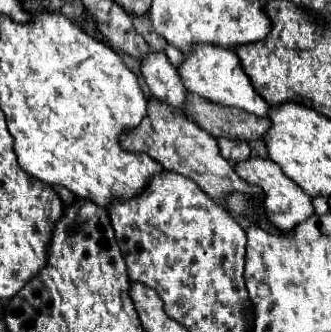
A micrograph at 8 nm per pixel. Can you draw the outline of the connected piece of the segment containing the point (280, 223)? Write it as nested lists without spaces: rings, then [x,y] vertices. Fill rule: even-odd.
[[[253,157],[253,159],[247,159],[247,161],[241,161],[235,165],[235,171],[241,179],[245,179],[249,185],[257,185],[263,189],[265,193],[265,215],[267,219],[277,227],[277,229],[283,229],[283,231],[291,231],[295,229],[297,223],[303,223],[307,221],[311,215],[315,215],[315,209],[313,209],[313,203],[311,203],[311,197],[299,187],[295,185],[283,171],[281,167],[277,167],[271,159],[261,159],[261,157]]]

